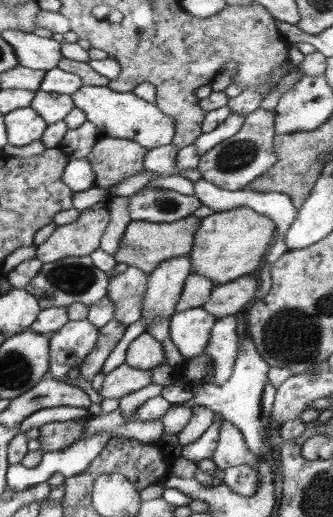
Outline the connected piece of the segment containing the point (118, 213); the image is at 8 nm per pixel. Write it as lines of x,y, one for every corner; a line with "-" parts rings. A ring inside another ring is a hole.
116,196
107,205
110,220
101,238
100,248
112,256
115,255
117,248
119,248
119,242
121,242
121,238
125,234
127,224
132,220
126,211
127,199
128,197

